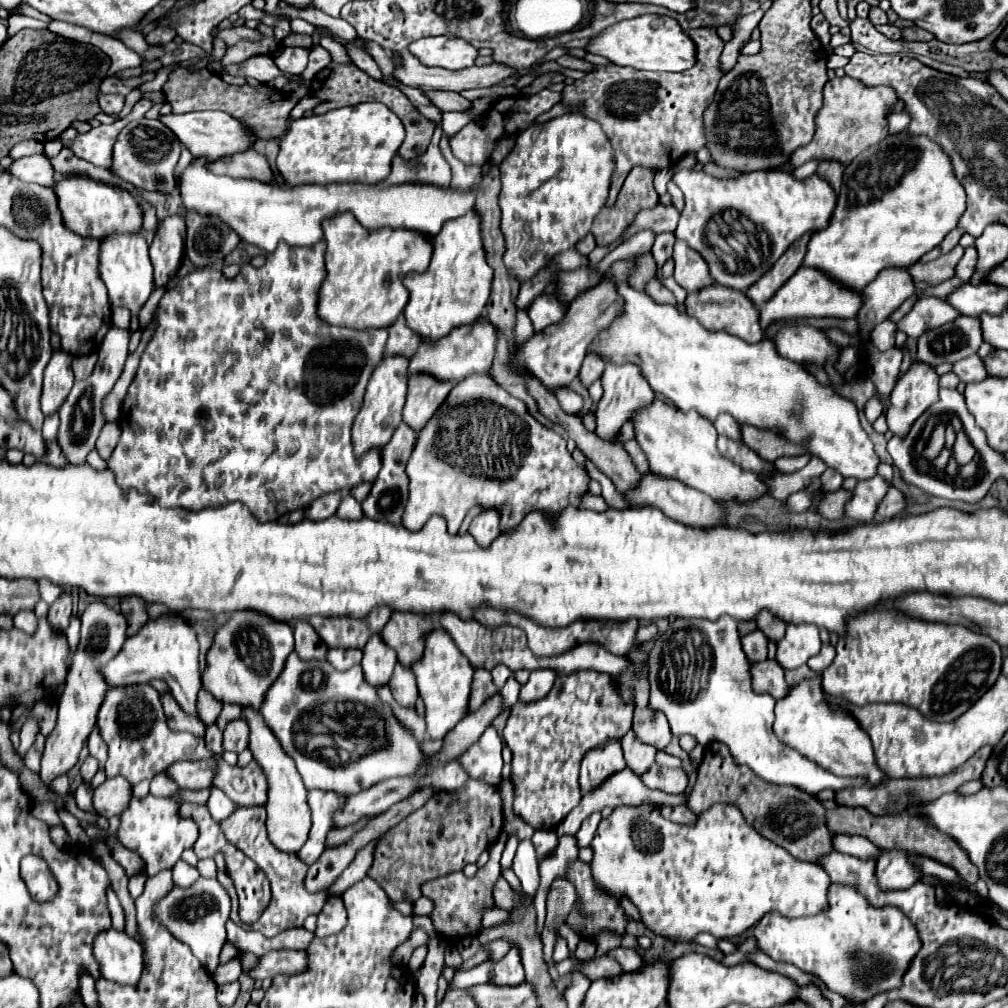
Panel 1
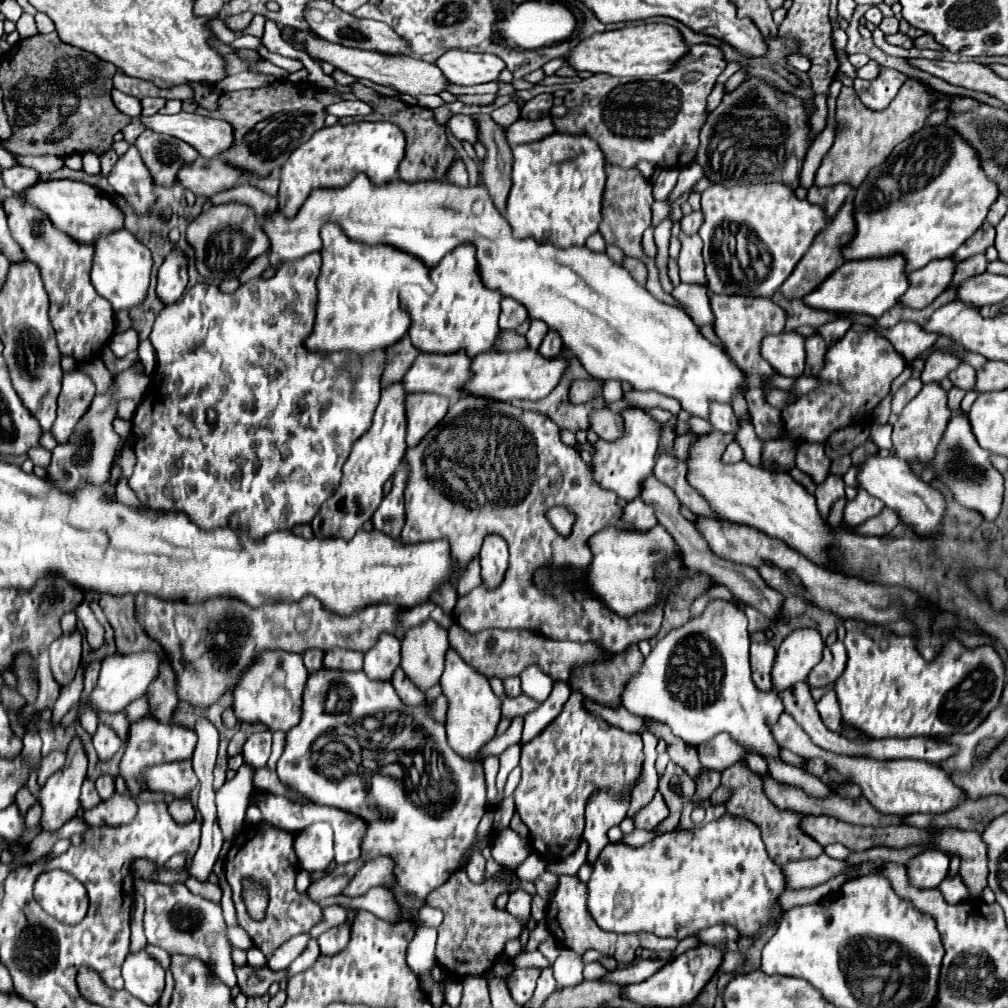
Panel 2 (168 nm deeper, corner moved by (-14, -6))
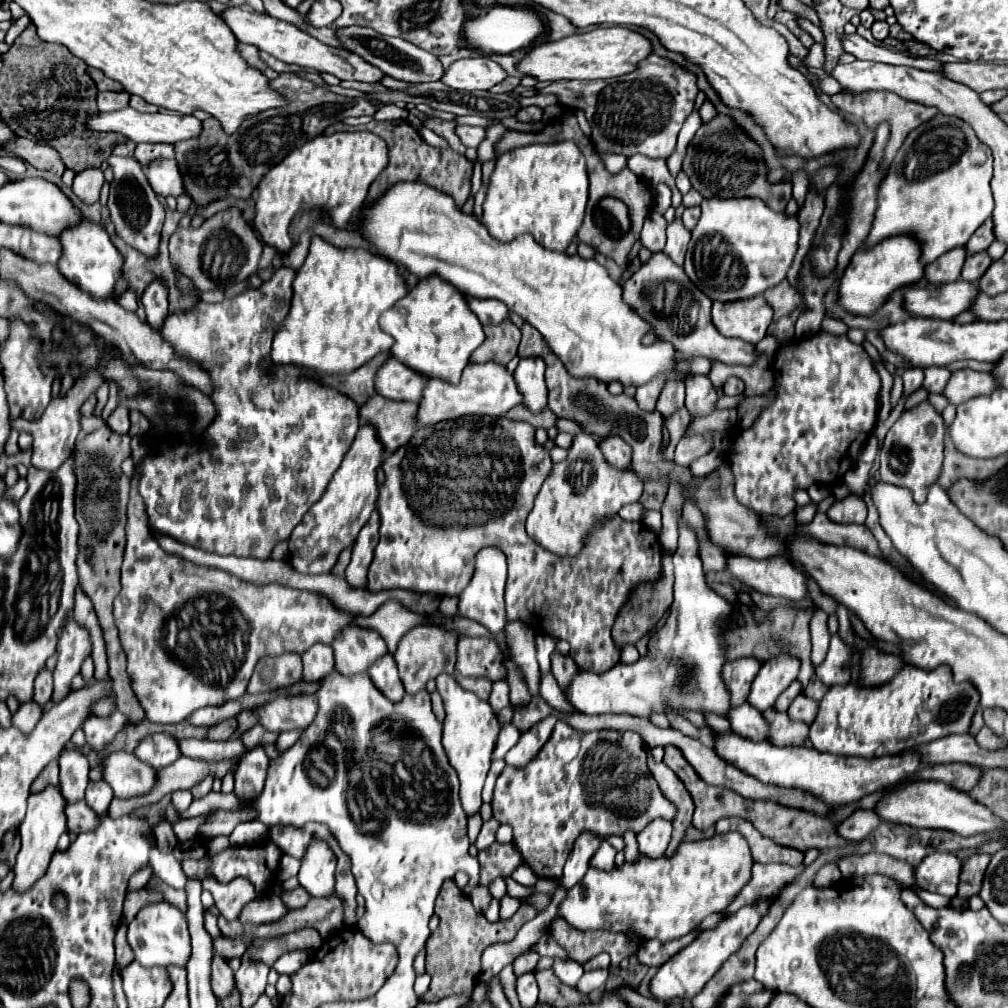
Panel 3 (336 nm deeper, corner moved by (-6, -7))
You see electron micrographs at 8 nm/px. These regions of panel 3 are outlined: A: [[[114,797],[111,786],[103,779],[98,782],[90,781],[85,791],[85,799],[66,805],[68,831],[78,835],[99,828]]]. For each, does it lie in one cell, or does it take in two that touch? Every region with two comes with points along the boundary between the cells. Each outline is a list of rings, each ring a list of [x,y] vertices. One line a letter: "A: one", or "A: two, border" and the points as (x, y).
A: two, border (85, 799), (86, 804), (101, 817)

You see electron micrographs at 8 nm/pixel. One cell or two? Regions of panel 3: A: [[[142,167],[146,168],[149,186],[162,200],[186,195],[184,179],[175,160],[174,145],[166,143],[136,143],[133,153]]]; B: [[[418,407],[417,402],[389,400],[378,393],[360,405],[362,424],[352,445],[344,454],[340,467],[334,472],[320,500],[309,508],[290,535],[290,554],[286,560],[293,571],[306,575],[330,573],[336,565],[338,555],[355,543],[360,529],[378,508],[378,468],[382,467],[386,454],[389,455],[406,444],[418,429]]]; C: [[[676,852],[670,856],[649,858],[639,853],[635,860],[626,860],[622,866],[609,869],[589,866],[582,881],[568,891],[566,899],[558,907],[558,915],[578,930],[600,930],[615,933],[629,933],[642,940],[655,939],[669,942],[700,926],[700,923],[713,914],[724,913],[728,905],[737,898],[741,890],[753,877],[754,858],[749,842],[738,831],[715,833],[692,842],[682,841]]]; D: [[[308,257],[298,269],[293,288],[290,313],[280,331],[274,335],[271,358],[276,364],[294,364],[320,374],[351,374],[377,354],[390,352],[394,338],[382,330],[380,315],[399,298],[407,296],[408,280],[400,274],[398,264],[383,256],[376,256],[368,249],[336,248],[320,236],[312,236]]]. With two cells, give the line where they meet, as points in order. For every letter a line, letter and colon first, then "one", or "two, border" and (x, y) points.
A: two, border (174, 159), (158, 157), (145, 167)
B: two, border (362, 422), (369, 422), (375, 428), (386, 453)
C: one
D: one

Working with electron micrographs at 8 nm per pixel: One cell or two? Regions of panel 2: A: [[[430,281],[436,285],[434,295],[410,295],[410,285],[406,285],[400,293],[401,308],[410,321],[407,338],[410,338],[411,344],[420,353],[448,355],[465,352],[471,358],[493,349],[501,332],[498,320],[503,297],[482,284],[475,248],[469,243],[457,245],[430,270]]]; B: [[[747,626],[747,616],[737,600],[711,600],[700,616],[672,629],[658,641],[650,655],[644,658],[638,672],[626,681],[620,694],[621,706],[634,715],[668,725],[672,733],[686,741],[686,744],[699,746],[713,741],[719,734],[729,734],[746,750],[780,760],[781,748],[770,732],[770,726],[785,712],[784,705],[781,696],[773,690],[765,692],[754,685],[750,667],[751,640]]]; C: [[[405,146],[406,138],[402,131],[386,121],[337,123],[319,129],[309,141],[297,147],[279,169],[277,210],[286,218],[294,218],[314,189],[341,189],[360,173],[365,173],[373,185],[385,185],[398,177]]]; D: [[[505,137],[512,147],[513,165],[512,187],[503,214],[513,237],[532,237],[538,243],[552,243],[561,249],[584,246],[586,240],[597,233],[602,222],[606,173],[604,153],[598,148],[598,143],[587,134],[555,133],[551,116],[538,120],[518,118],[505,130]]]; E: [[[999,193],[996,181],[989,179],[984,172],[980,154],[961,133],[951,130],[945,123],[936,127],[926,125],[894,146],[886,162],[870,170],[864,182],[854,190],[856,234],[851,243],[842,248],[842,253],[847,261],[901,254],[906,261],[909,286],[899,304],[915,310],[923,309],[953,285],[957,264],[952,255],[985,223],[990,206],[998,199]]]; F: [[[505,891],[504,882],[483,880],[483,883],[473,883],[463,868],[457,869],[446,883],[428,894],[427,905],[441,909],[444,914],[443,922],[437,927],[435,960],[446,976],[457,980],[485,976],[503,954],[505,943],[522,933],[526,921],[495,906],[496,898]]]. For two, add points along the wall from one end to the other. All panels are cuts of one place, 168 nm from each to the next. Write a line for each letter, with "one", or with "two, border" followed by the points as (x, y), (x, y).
A: one
B: one
C: one
D: two, border (554, 132), (533, 141), (515, 144), (512, 147)
E: two, border (951, 256), (931, 260), (920, 268), (915, 268), (908, 273)
F: one

